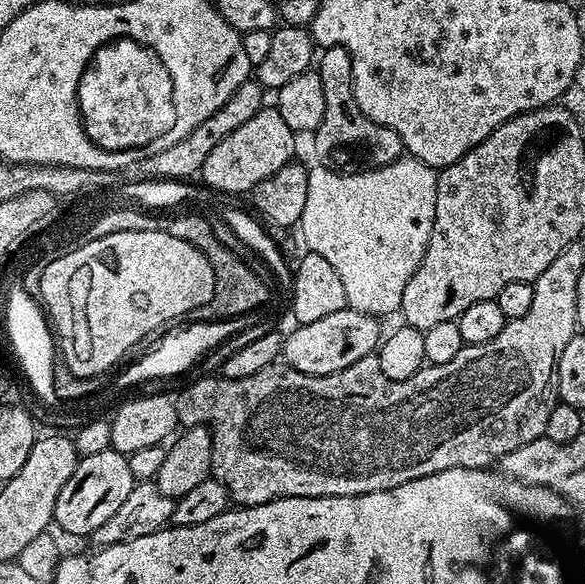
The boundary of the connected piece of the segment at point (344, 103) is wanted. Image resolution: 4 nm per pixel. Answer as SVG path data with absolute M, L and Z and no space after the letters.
M326 47L316 56L315 70L319 73L319 81L323 81L323 121L311 135L316 162L333 171L352 173L374 171L402 158L399 133L371 121L355 101L351 53L347 53L345 47Z

